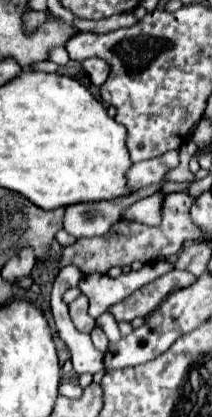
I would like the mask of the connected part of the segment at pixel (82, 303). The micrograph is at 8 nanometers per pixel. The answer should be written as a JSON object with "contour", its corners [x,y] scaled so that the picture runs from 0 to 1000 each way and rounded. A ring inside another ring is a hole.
{"contour":[[[396,705],[321,729],[321,748],[368,791],[434,791],[453,782],[453,767],[415,753],[415,715]]]}

